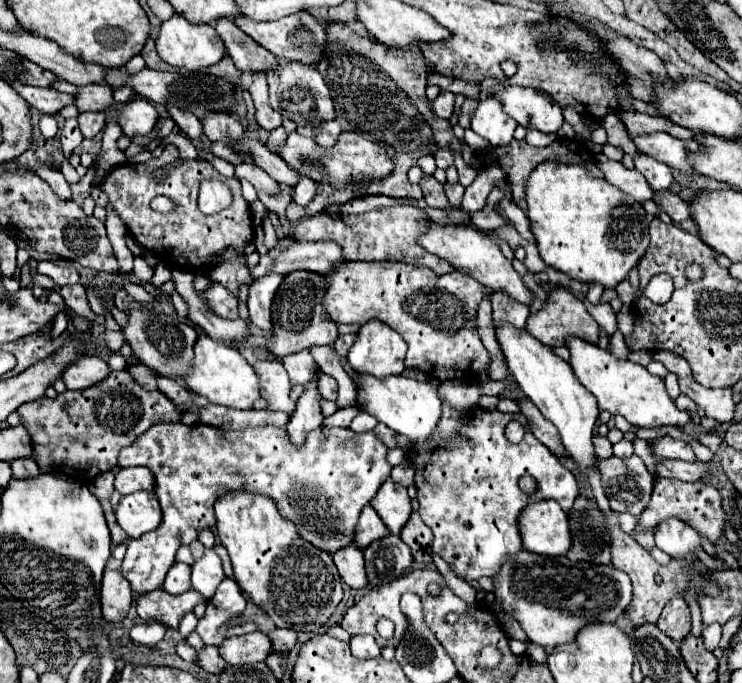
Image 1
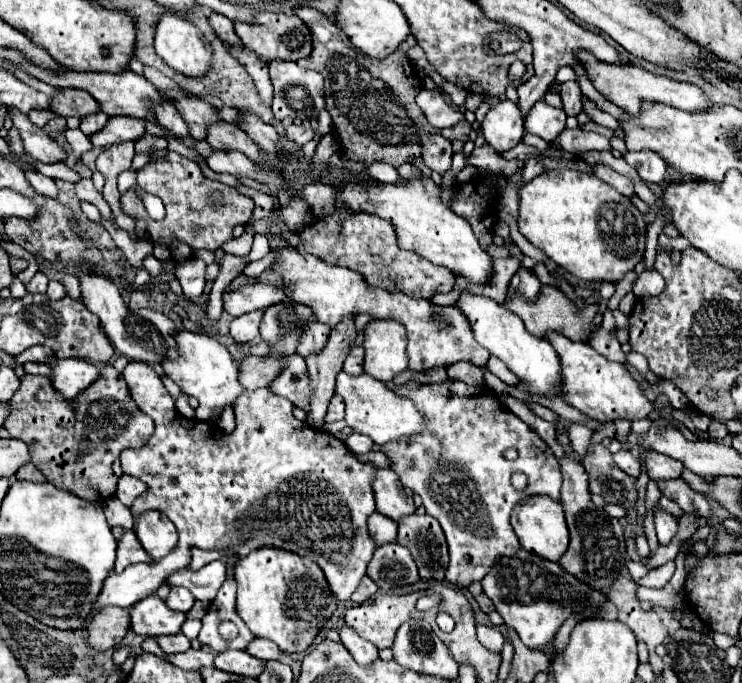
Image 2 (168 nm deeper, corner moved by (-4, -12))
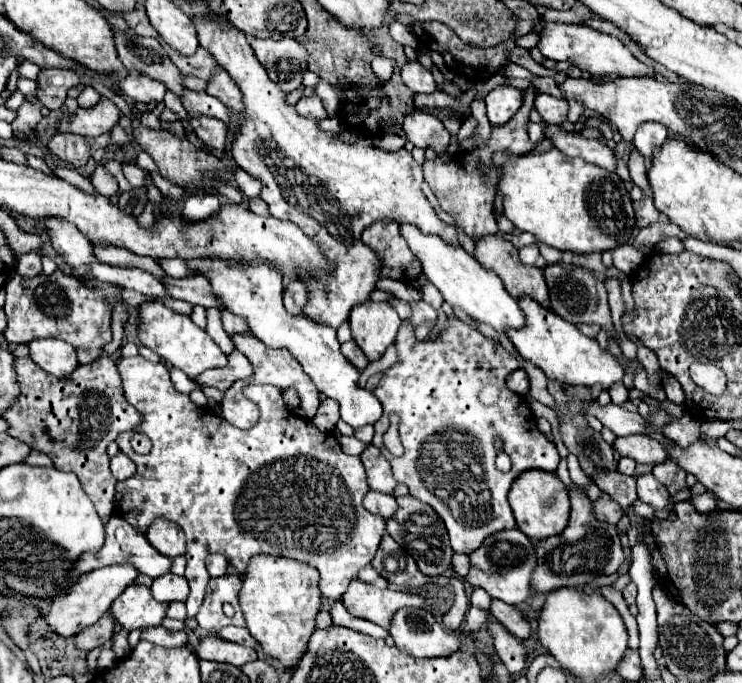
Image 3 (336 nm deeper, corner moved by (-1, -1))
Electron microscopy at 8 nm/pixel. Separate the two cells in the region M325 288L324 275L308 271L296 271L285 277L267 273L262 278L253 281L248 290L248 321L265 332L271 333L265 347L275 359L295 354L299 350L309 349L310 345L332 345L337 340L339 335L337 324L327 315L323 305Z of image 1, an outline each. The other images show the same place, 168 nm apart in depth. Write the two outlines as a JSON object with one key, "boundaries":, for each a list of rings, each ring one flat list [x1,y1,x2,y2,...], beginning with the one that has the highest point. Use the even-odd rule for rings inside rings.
{"boundaries":[[[296,271,284,277,274,293,271,306,271,335,266,342,267,352,281,359,310,345,332,345,338,338,337,324,331,320,324,308,326,280,315,272]],[[267,273,254,280,248,290,248,321,265,332,272,330,271,306,282,280,284,276]]]}

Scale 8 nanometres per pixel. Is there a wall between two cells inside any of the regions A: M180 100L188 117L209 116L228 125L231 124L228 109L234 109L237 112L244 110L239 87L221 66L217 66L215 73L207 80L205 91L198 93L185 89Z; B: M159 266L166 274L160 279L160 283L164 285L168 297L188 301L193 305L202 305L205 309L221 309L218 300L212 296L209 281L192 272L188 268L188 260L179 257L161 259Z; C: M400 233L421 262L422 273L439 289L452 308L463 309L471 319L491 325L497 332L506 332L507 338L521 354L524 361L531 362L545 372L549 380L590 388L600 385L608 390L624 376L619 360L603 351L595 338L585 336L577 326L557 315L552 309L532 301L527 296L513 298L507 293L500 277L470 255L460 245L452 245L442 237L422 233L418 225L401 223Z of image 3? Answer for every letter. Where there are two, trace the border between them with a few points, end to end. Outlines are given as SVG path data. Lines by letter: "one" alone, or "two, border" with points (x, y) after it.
A: two, border (205, 90), (208, 94), (218, 98), (228, 108)
B: two, border (195, 274), (181, 277), (166, 275)
C: two, border (516, 298), (518, 307), (525, 316), (525, 321), (519, 328), (508, 327), (506, 331)

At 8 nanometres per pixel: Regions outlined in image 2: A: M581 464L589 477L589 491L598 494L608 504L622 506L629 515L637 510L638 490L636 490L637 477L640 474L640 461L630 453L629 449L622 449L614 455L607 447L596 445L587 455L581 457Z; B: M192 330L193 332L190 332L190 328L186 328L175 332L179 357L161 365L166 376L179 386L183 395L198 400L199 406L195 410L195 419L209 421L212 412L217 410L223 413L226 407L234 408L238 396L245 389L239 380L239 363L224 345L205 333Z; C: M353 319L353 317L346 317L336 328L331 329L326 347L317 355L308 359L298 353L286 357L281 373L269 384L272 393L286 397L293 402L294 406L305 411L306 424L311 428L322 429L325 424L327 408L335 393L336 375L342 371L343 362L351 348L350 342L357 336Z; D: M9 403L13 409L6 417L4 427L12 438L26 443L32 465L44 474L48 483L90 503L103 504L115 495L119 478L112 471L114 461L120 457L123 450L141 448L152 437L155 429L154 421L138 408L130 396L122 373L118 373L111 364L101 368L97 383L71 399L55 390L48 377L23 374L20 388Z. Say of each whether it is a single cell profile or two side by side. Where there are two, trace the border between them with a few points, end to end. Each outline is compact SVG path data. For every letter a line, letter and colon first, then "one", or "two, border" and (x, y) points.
A: two, border (613, 455), (613, 461), (622, 470), (636, 477)
B: one
C: two, border (306, 359), (306, 370), (310, 386), (310, 398), (306, 411)
D: one

